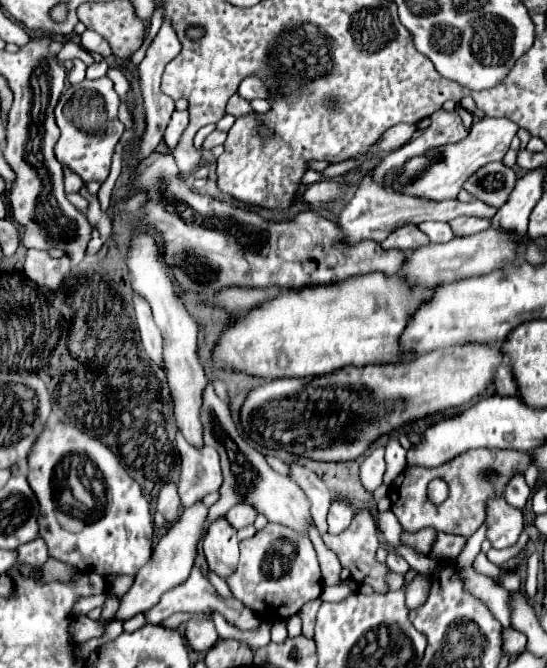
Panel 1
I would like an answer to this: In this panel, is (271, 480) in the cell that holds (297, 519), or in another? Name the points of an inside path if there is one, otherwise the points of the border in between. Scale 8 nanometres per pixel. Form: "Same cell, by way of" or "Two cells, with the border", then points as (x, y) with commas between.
Same cell, by way of (286, 500)

